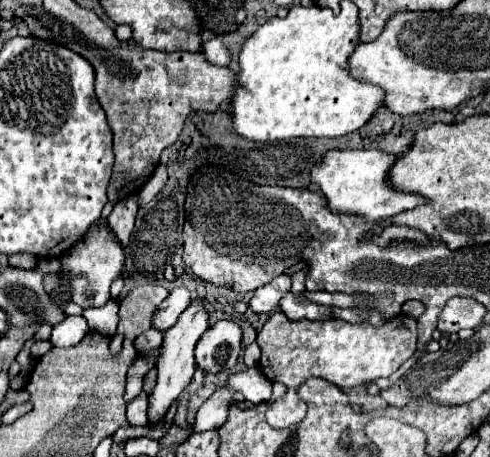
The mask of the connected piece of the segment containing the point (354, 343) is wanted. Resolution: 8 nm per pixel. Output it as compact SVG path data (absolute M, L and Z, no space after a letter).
M282 312L272 314L258 332L258 346L262 348L258 364L270 382L282 382L288 386L288 392L269 405L266 411L268 424L274 428L288 428L306 416L307 405L296 391L308 378L324 378L344 390L370 384L382 376L388 378L414 354L416 338L416 320L406 314L400 314L382 326L350 324L334 318L294 322Z

